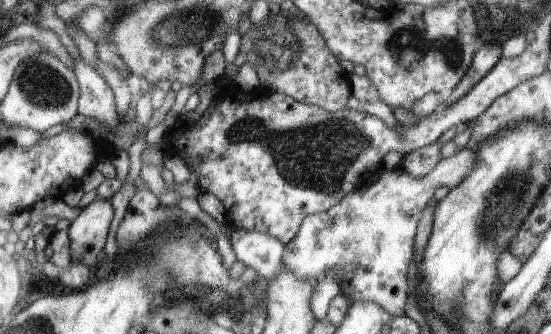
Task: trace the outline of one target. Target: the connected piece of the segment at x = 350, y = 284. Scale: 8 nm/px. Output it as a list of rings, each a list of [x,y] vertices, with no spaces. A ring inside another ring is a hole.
[[[463,147],[453,155],[439,159],[435,168],[420,179],[408,175],[403,170],[381,172],[371,184],[349,192],[333,207],[314,215],[307,215],[294,238],[283,245],[281,268],[285,267],[300,279],[311,277],[319,280],[324,278],[327,270],[333,268],[340,276],[338,294],[348,299],[347,308],[355,301],[375,301],[375,304],[381,305],[395,317],[403,315],[403,304],[407,298],[407,268],[413,252],[415,226],[419,222],[423,207],[440,186],[446,185],[451,189],[457,187],[474,166],[475,159],[476,152]]]

